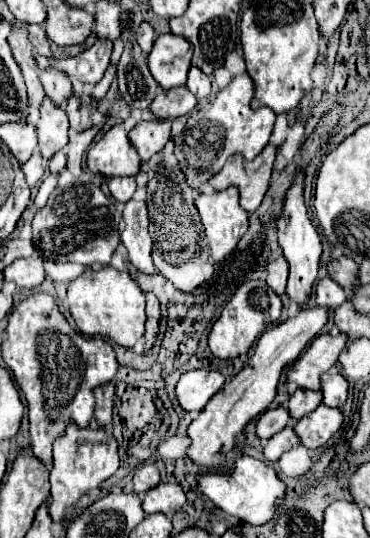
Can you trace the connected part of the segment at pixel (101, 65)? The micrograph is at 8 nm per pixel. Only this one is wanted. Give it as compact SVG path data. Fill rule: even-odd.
M97 40L87 52L77 54L73 58L47 60L45 56L37 54L35 60L37 60L37 66L41 72L47 68L55 68L55 70L59 70L59 72L83 82L83 84L97 84L109 66L111 48L113 48L113 42Z

